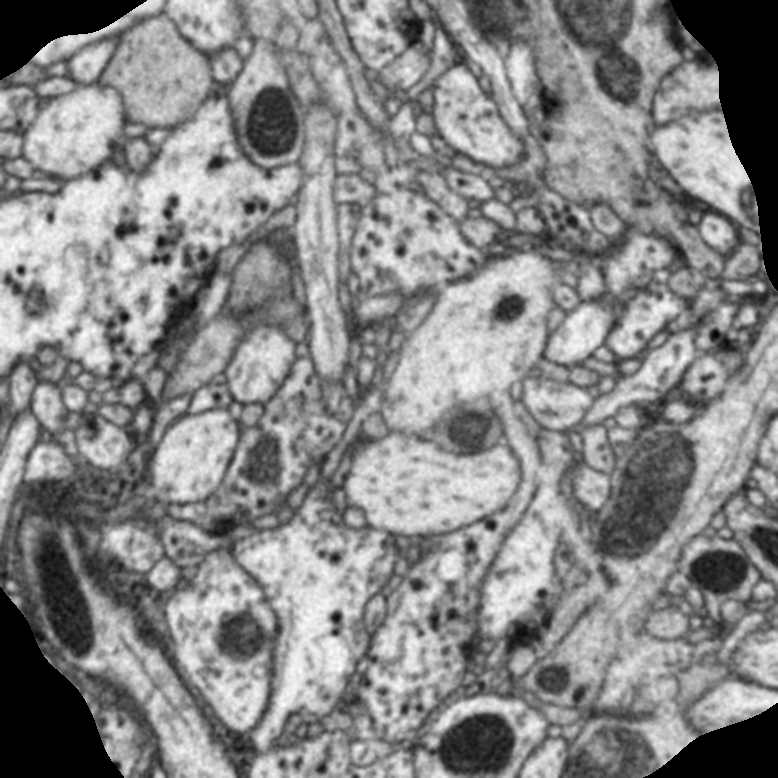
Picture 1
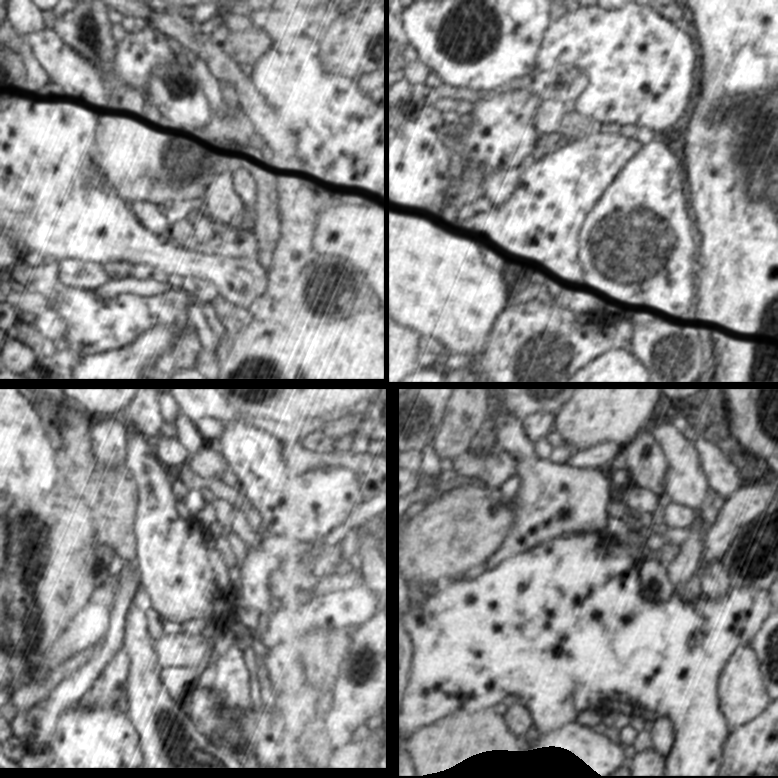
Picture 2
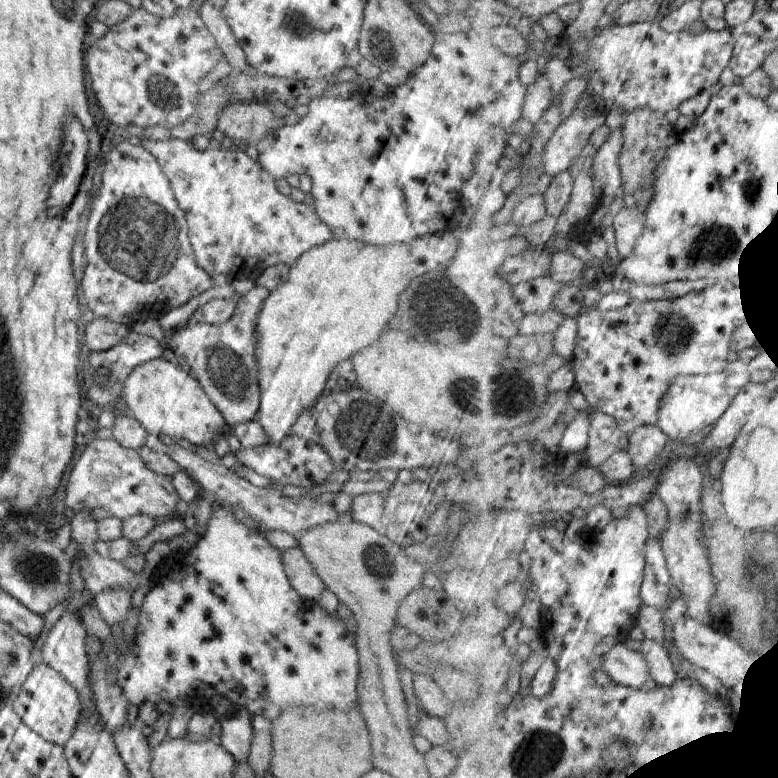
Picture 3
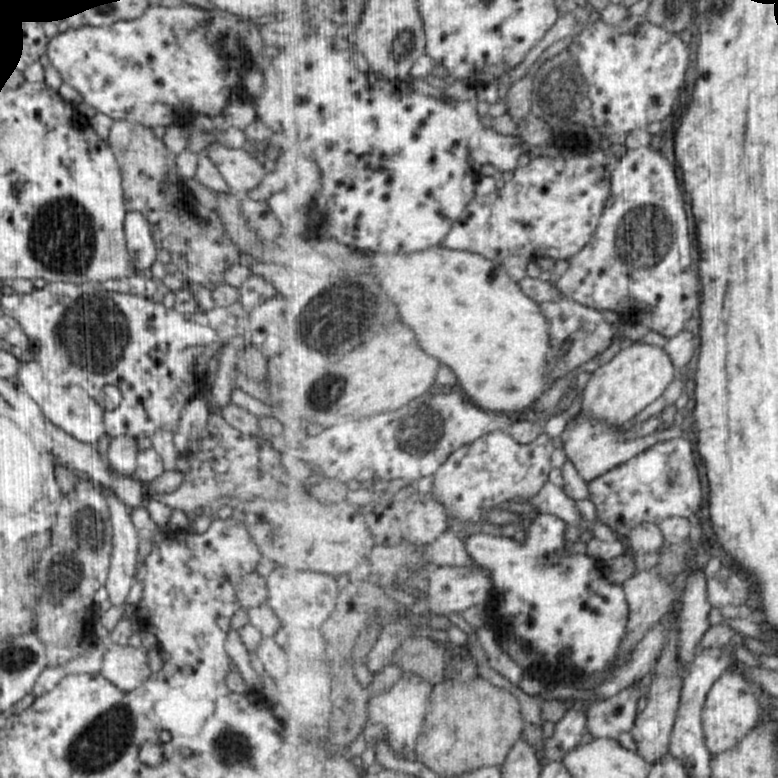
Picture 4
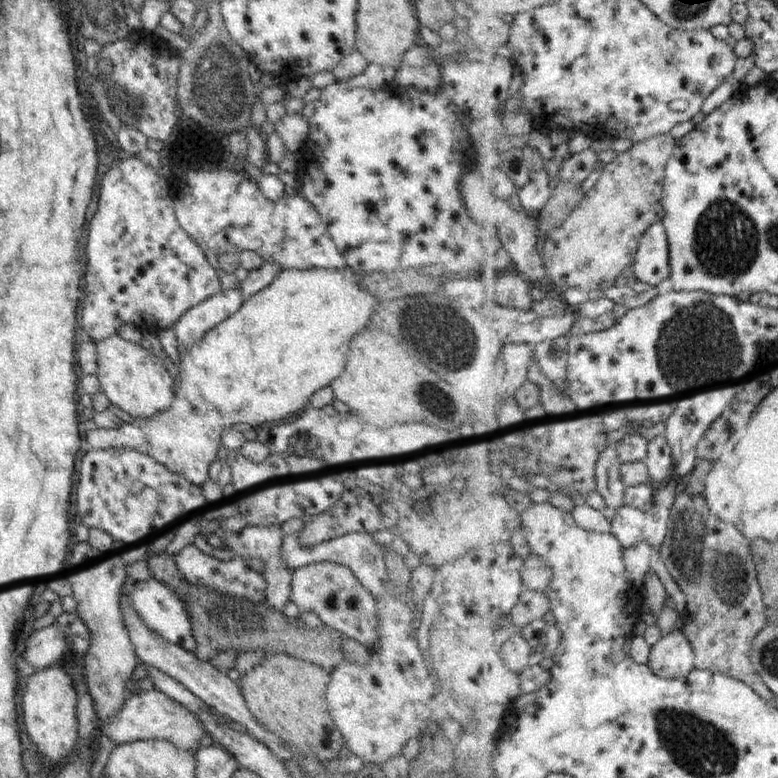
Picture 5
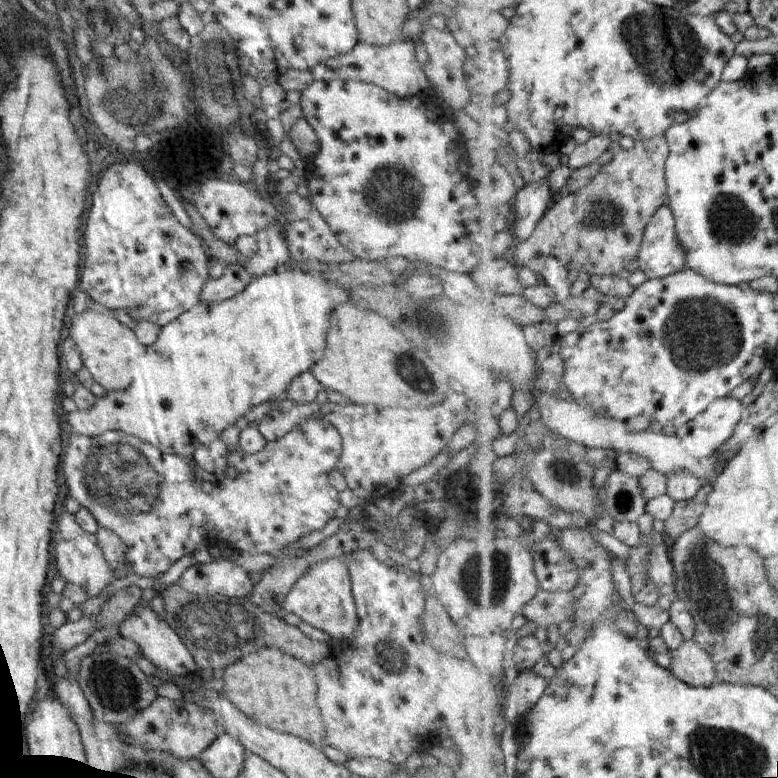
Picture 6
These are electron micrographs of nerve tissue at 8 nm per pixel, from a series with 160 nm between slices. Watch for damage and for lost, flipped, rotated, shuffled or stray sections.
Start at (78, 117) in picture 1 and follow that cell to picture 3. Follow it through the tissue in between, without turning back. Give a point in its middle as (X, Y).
(188, 767)

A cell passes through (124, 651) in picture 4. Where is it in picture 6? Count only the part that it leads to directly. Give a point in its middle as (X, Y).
(691, 663)

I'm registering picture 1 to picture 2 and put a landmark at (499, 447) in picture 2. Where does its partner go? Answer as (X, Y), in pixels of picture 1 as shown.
(269, 378)

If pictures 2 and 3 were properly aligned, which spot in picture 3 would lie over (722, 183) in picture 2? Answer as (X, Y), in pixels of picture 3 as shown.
(52, 184)

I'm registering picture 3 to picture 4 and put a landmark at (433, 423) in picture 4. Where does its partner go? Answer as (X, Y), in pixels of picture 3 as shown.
(344, 423)

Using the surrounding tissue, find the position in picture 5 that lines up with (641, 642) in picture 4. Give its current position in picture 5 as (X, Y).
(132, 630)

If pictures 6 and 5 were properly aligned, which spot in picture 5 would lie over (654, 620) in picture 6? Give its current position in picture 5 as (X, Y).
(652, 614)

